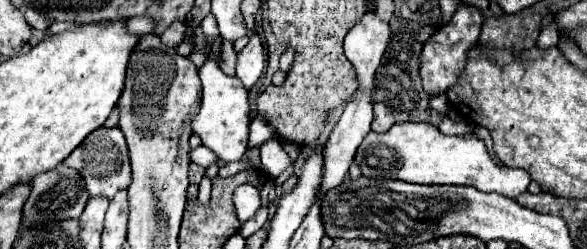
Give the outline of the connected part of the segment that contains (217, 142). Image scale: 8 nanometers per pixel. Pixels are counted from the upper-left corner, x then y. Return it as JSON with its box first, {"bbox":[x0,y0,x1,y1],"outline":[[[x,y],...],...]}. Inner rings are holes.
{"bbox":[191,58,249,162],"outline":[[[207,58],[203,68],[199,68],[199,76],[203,82],[203,100],[199,114],[191,120],[193,132],[201,136],[203,146],[213,150],[219,160],[235,162],[245,154],[249,144],[249,92],[239,78],[231,78],[217,66],[215,58]]]}

